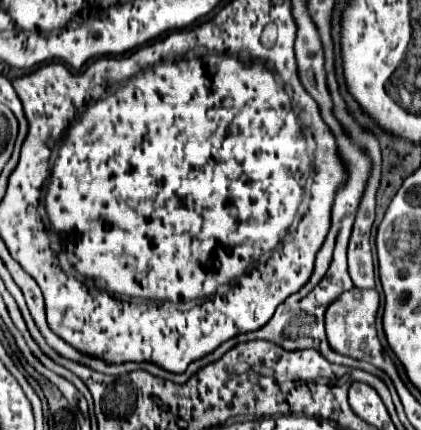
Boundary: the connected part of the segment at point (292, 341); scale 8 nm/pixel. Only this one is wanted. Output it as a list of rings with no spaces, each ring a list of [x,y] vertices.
[[[286,300],[286,302],[282,302],[280,306],[278,306],[278,310],[276,310],[276,314],[274,314],[274,318],[264,326],[264,328],[260,328],[260,330],[256,330],[256,332],[246,332],[246,334],[240,334],[240,336],[236,336],[236,338],[232,338],[232,340],[228,340],[228,342],[224,342],[220,348],[216,348],[212,354],[208,354],[208,356],[204,356],[204,358],[200,358],[200,360],[196,360],[196,362],[192,362],[190,366],[188,366],[188,372],[184,372],[184,374],[170,374],[170,372],[164,372],[162,368],[158,368],[158,366],[154,366],[150,372],[154,374],[154,376],[158,376],[158,378],[164,378],[164,380],[170,380],[170,382],[174,382],[174,384],[184,384],[184,382],[188,382],[190,380],[190,376],[192,374],[196,374],[200,368],[204,368],[204,366],[208,366],[210,362],[216,362],[218,358],[222,358],[230,348],[234,348],[236,344],[240,344],[240,342],[248,342],[248,340],[266,340],[266,342],[272,342],[272,344],[278,344],[278,346],[282,346],[284,350],[304,350],[304,348],[316,348],[328,362],[334,362],[334,364],[342,364],[342,366],[350,366],[350,368],[362,368],[364,370],[364,366],[368,366],[366,362],[358,362],[358,360],[352,360],[352,358],[346,358],[346,356],[340,356],[340,354],[336,354],[330,346],[328,346],[328,340],[326,340],[326,334],[324,334],[324,312],[326,310],[306,310],[306,308],[300,308],[300,300],[296,302],[296,300],[292,300],[292,304],[290,304],[290,300]]]

